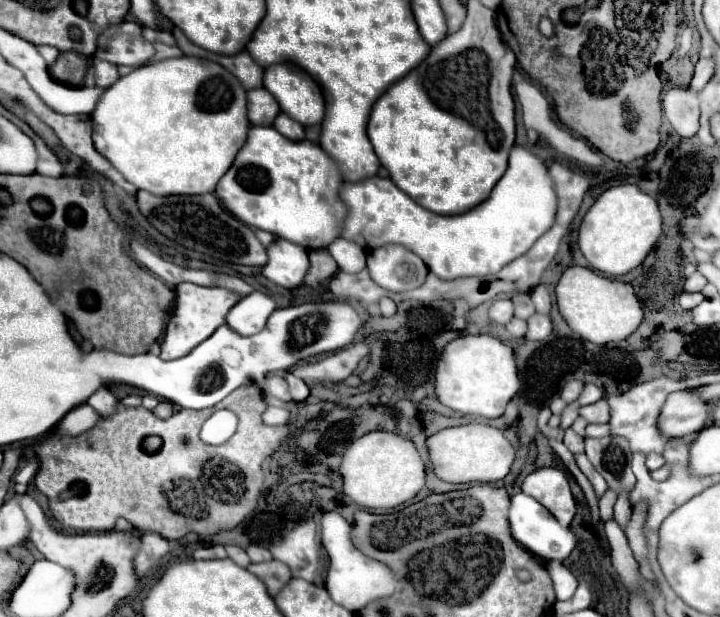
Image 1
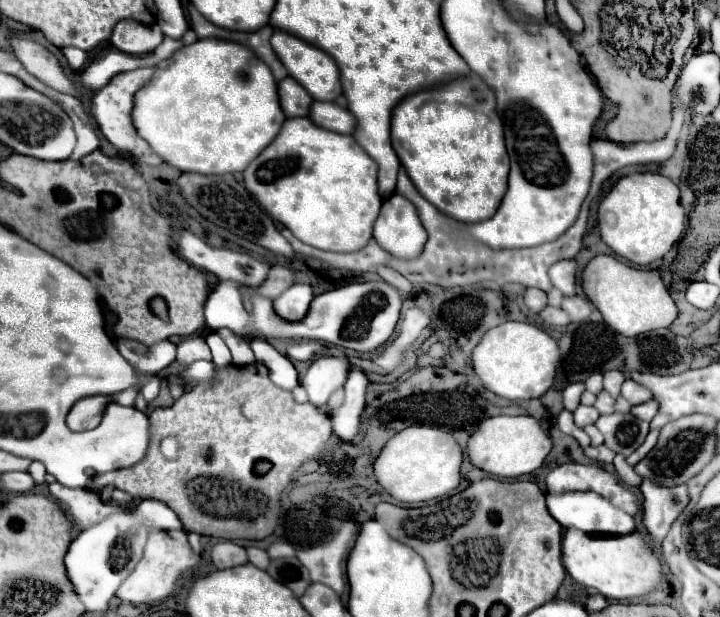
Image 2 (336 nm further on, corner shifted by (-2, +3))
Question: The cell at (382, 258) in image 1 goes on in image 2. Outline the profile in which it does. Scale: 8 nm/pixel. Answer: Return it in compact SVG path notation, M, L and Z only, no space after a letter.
M398 193L384 199L382 211L374 223L374 239L394 257L418 257L426 243L426 231L416 215L416 207Z

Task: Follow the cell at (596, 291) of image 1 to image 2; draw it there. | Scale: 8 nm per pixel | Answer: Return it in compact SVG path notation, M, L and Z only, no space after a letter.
M598 255L586 265L582 273L582 289L588 299L592 299L592 303L598 307L606 323L626 337L636 337L660 327L670 327L678 317L678 307L668 293L658 269L634 269L618 261L616 257Z

